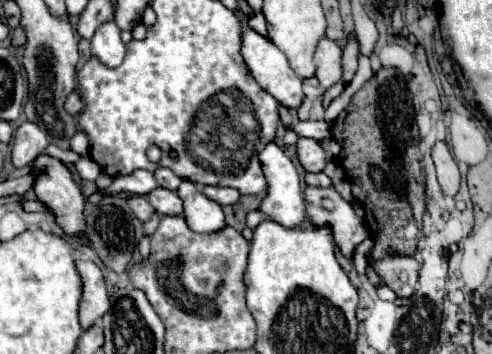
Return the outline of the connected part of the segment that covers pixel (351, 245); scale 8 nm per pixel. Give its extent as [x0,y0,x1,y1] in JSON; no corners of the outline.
[306,186,368,258]

